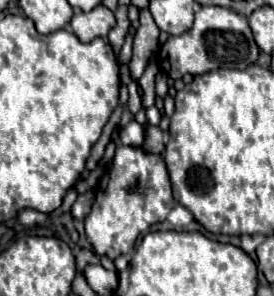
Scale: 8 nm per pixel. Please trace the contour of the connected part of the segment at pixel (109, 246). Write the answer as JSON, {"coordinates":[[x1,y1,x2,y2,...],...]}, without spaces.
{"coordinates":[[119,144,111,166,97,184,93,208,85,218,87,240,99,256,109,256,115,260,135,246,141,232,157,222,163,222,173,206,175,200,171,196,171,182,163,156,145,152,137,146]]}

